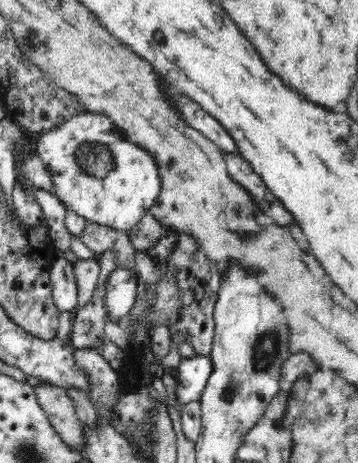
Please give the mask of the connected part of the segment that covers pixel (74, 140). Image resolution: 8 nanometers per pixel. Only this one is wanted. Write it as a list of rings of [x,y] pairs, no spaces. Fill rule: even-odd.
[[[81,110],[73,117],[54,123],[50,129],[42,129],[33,146],[40,162],[50,174],[52,191],[67,205],[67,209],[75,211],[87,221],[126,230],[150,210],[154,197],[160,191],[158,166],[152,156],[145,149],[134,145],[106,115]]]

